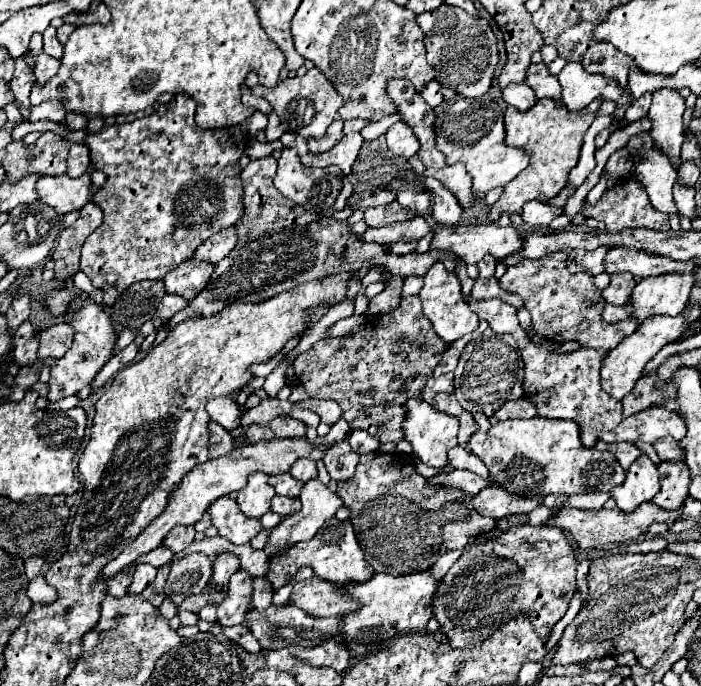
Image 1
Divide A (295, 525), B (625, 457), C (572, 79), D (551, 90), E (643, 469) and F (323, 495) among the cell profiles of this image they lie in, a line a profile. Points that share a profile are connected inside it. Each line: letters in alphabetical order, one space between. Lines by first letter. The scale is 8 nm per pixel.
A F
B
C
D
E

